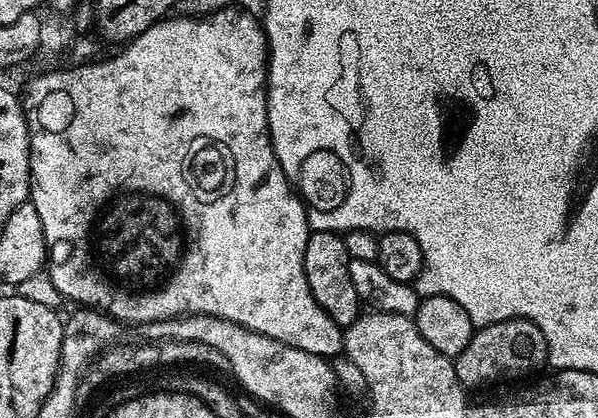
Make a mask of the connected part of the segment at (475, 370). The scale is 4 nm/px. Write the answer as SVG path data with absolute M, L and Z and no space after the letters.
M511 318L476 328L467 347L453 359L457 379L466 389L495 381L515 379L537 368L548 358L549 348L544 334L528 319Z

